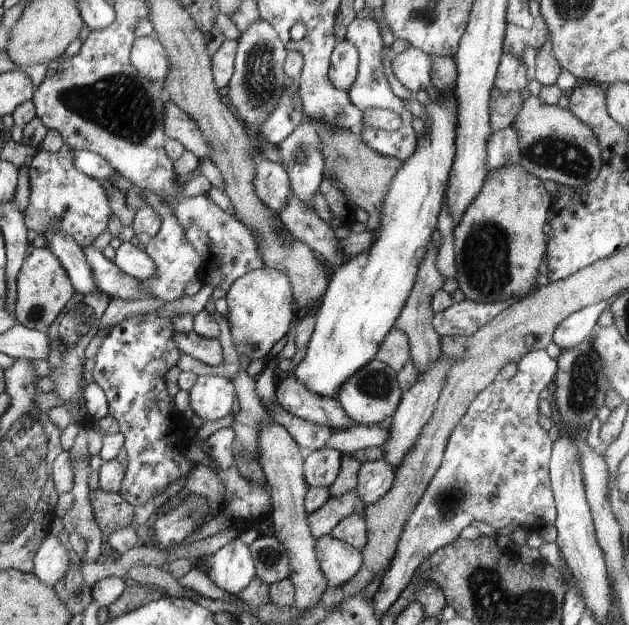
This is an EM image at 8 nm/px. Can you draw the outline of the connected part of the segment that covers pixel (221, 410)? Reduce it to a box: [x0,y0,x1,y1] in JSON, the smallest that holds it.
[187,375,236,422]

